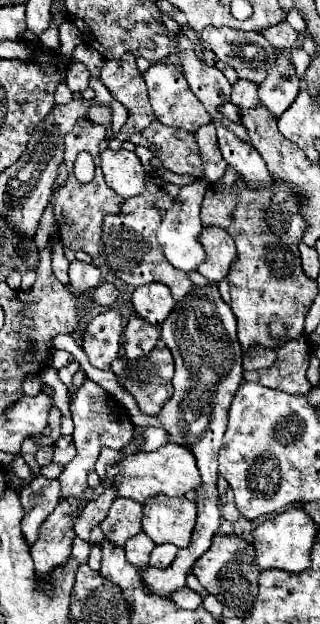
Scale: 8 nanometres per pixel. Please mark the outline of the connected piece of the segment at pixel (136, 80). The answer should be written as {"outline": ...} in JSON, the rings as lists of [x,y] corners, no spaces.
{"outline":[[[122,55],[118,61],[106,61],[104,67],[102,67],[102,75],[100,77],[102,77],[102,83],[108,87],[108,91],[112,93],[112,97],[116,101],[120,101],[126,107],[126,111],[128,111],[126,125],[109,140],[108,148],[112,151],[117,151],[122,148],[122,143],[128,141],[132,135],[142,133],[154,121],[154,115],[152,115],[152,107],[148,103],[146,83],[142,79],[142,73],[136,67],[136,57],[134,55]]]}

